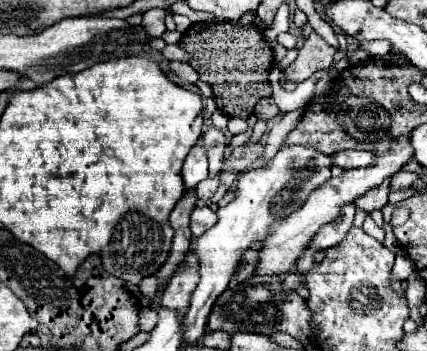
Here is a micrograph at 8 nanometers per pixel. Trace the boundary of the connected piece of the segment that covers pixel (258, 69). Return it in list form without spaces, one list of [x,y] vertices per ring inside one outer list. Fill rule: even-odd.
[[[226,20],[198,22],[182,34],[178,46],[190,56],[196,56],[192,60],[192,66],[200,74],[200,80],[212,86],[216,104],[226,116],[248,118],[254,112],[256,102],[272,94],[268,74],[274,62],[274,54],[262,36],[262,30],[254,24],[236,26]]]

